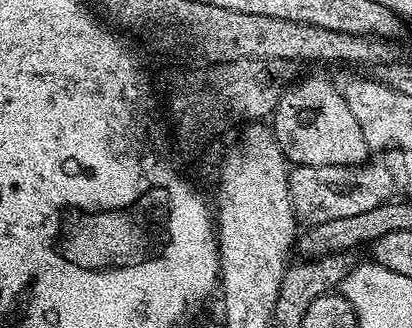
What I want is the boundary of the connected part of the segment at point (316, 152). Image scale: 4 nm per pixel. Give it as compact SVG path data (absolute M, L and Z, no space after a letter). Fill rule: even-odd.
M312 73L296 81L276 98L276 107L270 114L270 128L276 136L284 160L293 166L309 165L363 165L369 160L370 150L358 119L350 112L350 103L328 77Z

